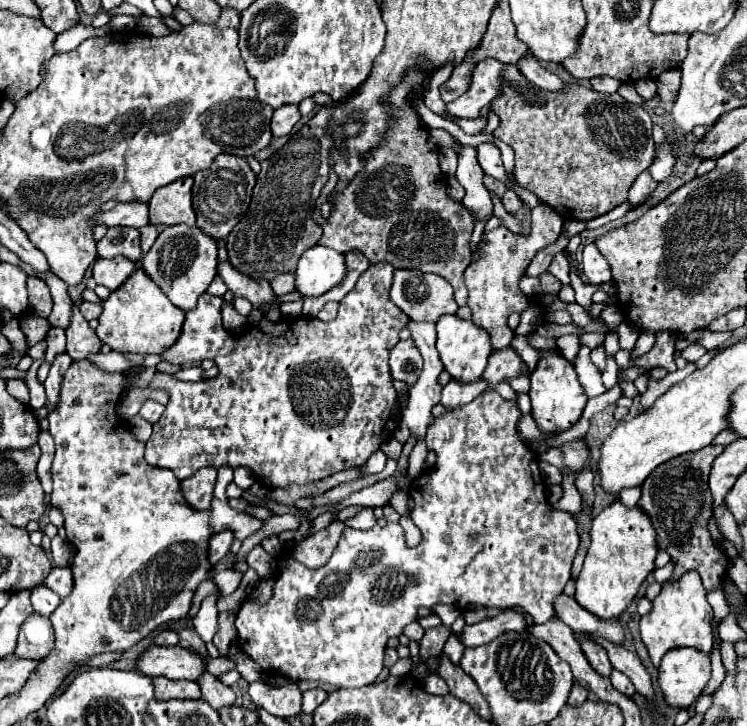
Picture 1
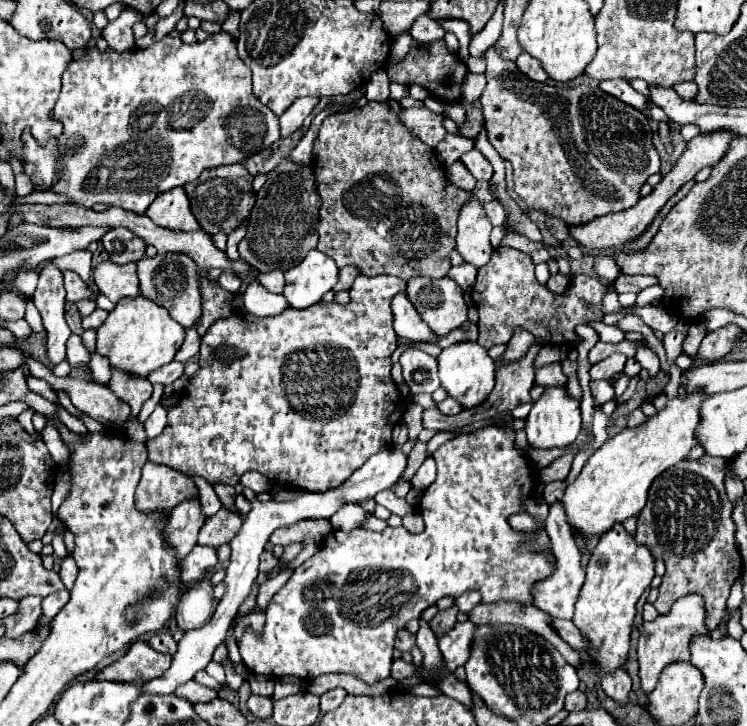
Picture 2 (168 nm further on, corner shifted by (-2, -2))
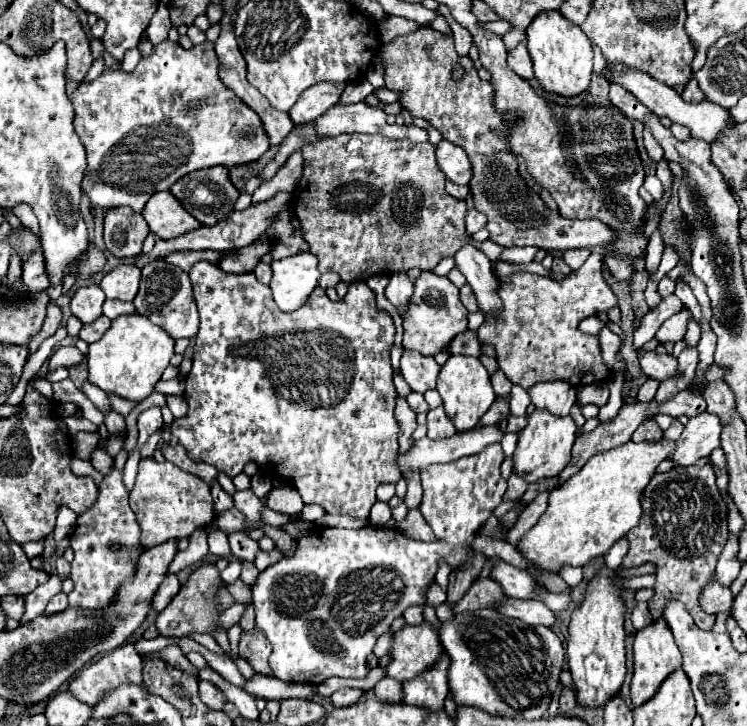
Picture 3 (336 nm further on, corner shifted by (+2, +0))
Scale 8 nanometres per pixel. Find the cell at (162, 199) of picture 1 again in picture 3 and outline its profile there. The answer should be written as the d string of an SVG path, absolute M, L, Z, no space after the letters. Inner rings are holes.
M157 192L143 208L143 218L159 238L177 238L201 224L179 204L171 192Z

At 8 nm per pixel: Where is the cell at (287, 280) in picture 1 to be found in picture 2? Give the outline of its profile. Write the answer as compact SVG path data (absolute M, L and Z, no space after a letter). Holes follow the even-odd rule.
M271 270L265 274L259 274L259 284L263 284L267 290L271 290L273 294L281 294L285 280L283 280L283 272L281 270Z

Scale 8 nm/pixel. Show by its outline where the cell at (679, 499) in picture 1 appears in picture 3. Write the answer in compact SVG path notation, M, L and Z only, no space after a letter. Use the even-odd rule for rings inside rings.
M703 458L691 466L675 466L669 472L661 472L655 474L653 480L647 484L643 498L641 498L641 506L643 506L643 514L641 520L635 528L631 528L631 532L627 532L629 538L629 552L623 558L623 568L631 568L631 566L639 566L645 562L653 562L657 566L657 582L655 582L655 594L649 600L649 612L653 618L661 618L663 610L667 606L667 602L671 600L679 600L685 604L687 612L693 616L695 624L701 630L711 630L715 624L715 616L707 614L701 604L699 604L699 594L703 592L705 584L709 584L715 576L715 566L719 560L719 554L723 552L727 538L729 538L729 530L727 530L727 504L723 500L723 496L717 490L715 484L715 470L709 462L709 458Z

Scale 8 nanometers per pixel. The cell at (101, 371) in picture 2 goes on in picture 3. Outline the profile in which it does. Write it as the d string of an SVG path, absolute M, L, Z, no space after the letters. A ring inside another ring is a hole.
M108 393L107 398L109 398L112 408L119 412L124 418L129 415L131 410L135 407L136 403L129 400L120 398L114 394Z

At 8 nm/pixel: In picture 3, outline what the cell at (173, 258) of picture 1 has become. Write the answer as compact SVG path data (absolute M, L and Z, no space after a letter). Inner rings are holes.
M163 258L153 260L143 266L141 286L139 286L139 292L133 300L133 304L139 314L145 314L151 322L165 328L165 332L169 332L175 340L177 338L191 338L197 334L199 316L197 316L197 304L193 298L189 274L185 274L181 268L165 262Z

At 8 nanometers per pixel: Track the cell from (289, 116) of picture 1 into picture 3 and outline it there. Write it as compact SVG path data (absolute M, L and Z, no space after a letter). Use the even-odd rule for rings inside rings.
M315 84L307 88L289 110L293 124L303 124L319 118L323 112L327 112L327 108L337 104L343 88L345 86L337 84Z

